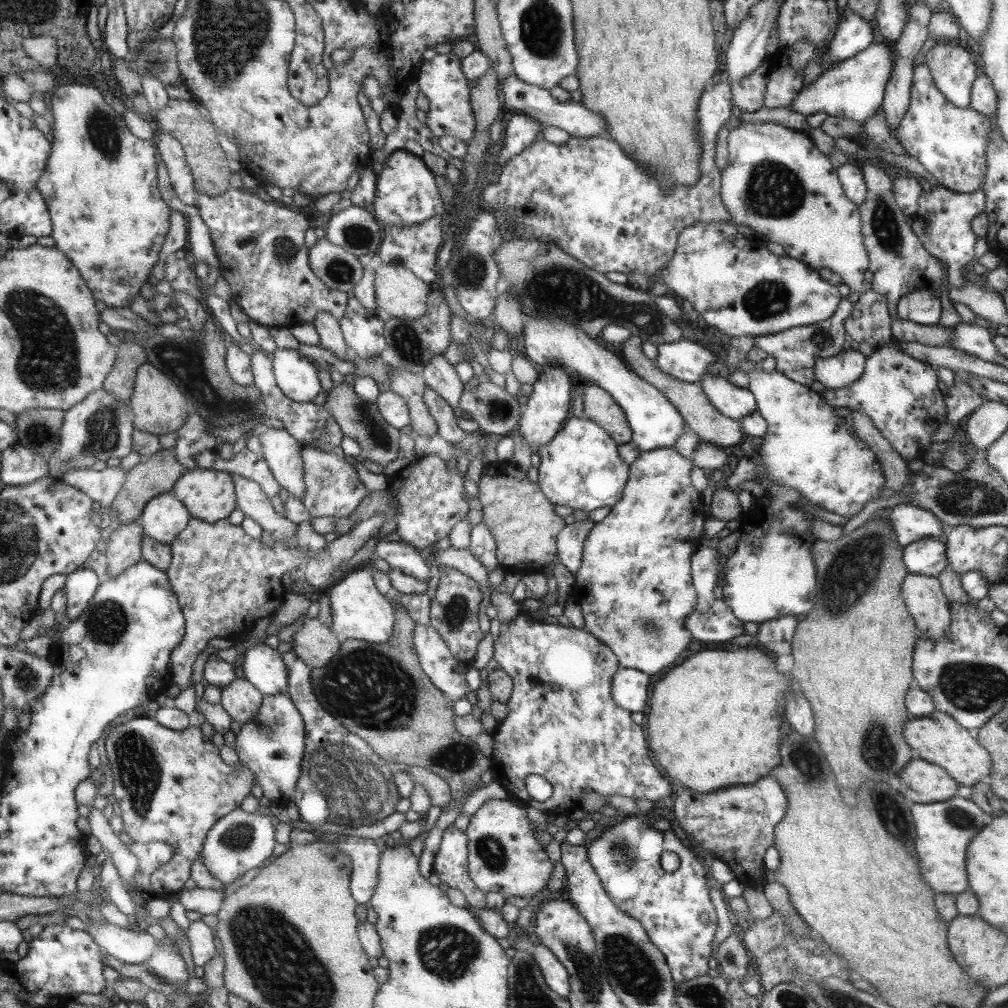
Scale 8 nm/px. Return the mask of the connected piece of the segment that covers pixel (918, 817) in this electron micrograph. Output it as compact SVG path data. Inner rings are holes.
M955 797L944 802L932 804L912 804L911 813L916 826L916 854L920 856L919 868L923 870L923 880L936 890L936 893L946 892L958 896L968 890L966 878L968 844L986 824L992 823L992 816L983 811L983 807L971 799Z

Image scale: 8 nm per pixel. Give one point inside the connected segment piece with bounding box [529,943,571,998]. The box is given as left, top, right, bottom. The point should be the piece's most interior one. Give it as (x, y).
(557, 977)

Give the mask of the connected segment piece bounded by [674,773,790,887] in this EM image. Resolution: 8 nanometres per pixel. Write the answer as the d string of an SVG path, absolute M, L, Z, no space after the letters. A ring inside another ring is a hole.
M769 774L763 779L761 778L754 784L738 784L730 787L720 787L714 792L696 792L695 789L685 788L678 795L676 800L675 818L678 820L683 830L688 832L688 837L699 848L708 850L712 855L716 855L716 859L726 862L734 877L738 879L740 884L748 886L764 887L764 866L763 862L766 850L770 846L775 846L776 834L775 828L783 822L784 815L788 812L790 802L787 798L787 792L784 790L780 782Z

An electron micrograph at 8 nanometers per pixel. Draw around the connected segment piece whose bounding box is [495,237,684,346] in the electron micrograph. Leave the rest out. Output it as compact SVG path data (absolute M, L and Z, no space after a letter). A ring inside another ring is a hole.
M509 237L495 253L500 278L508 284L506 292L516 295L525 316L546 315L584 329L595 339L608 324L628 328L631 334L656 346L684 339L680 326L656 305L650 292L640 292L627 284L610 281L604 273L588 268L583 262L563 252L558 245L524 237Z

